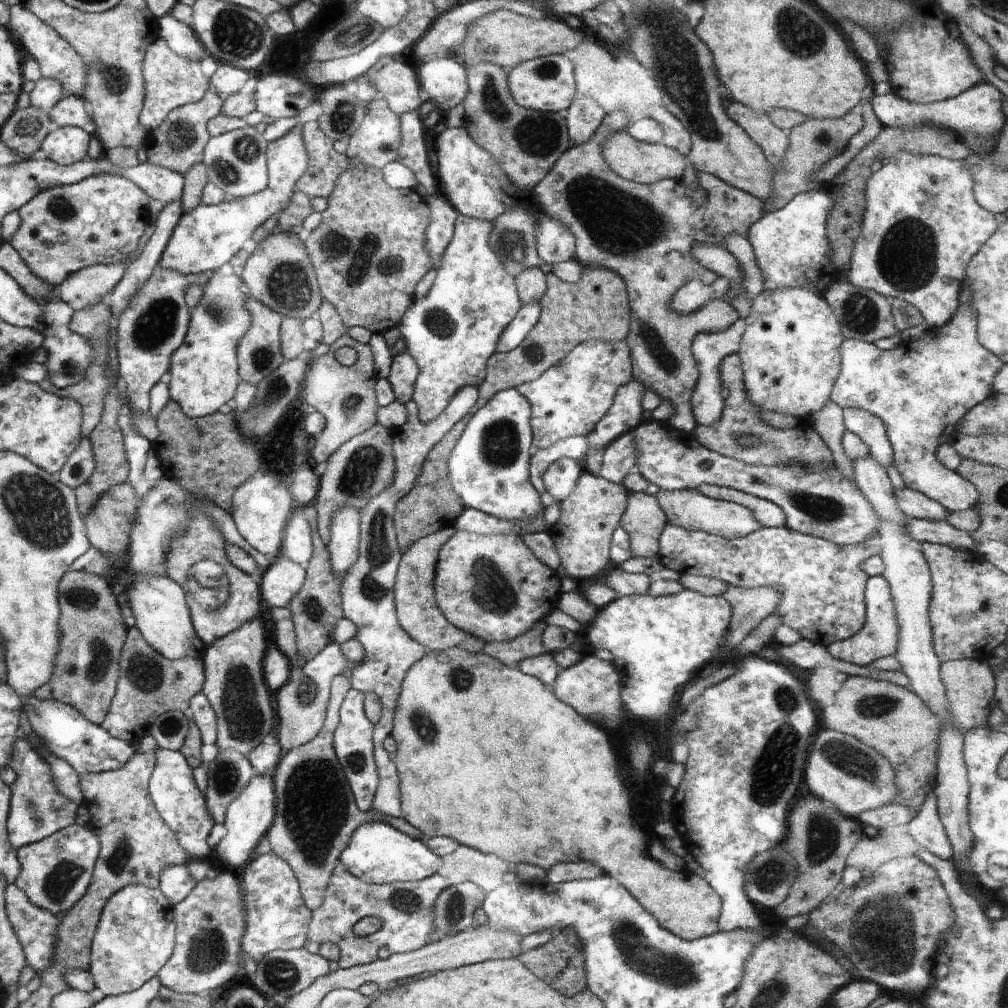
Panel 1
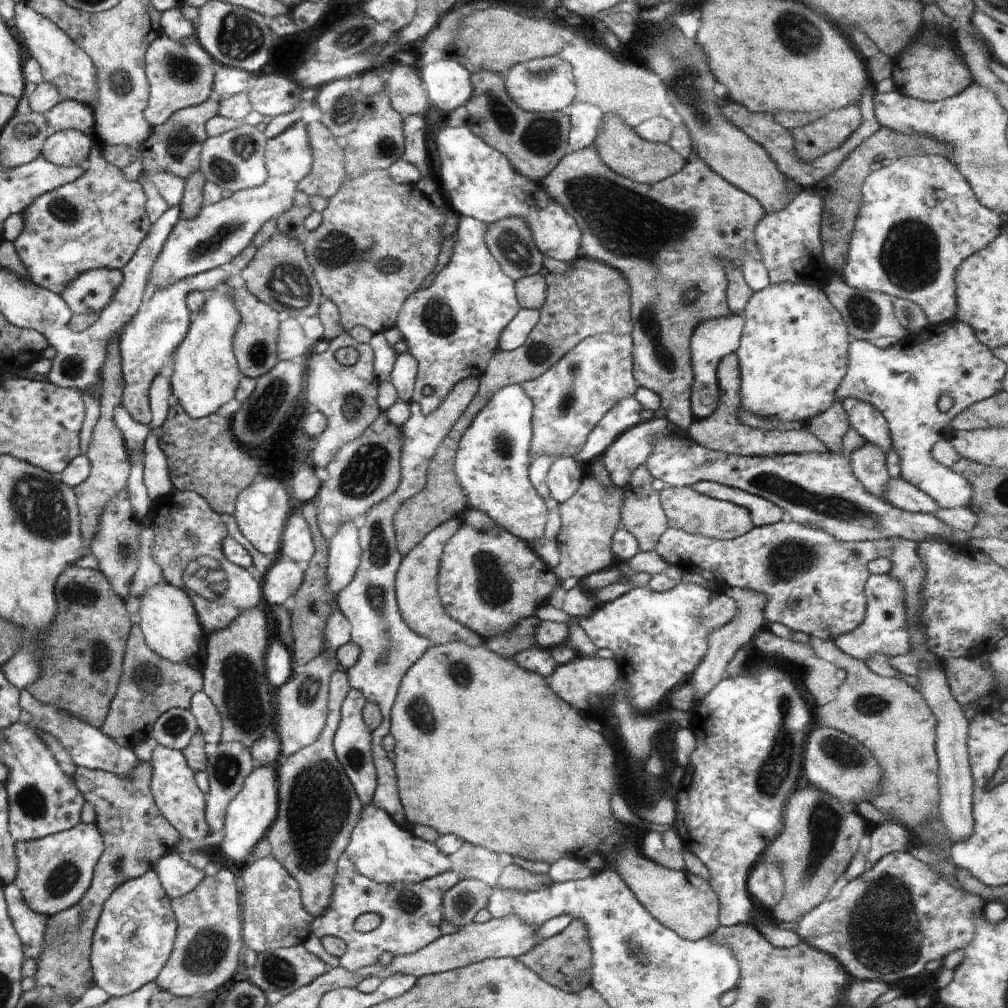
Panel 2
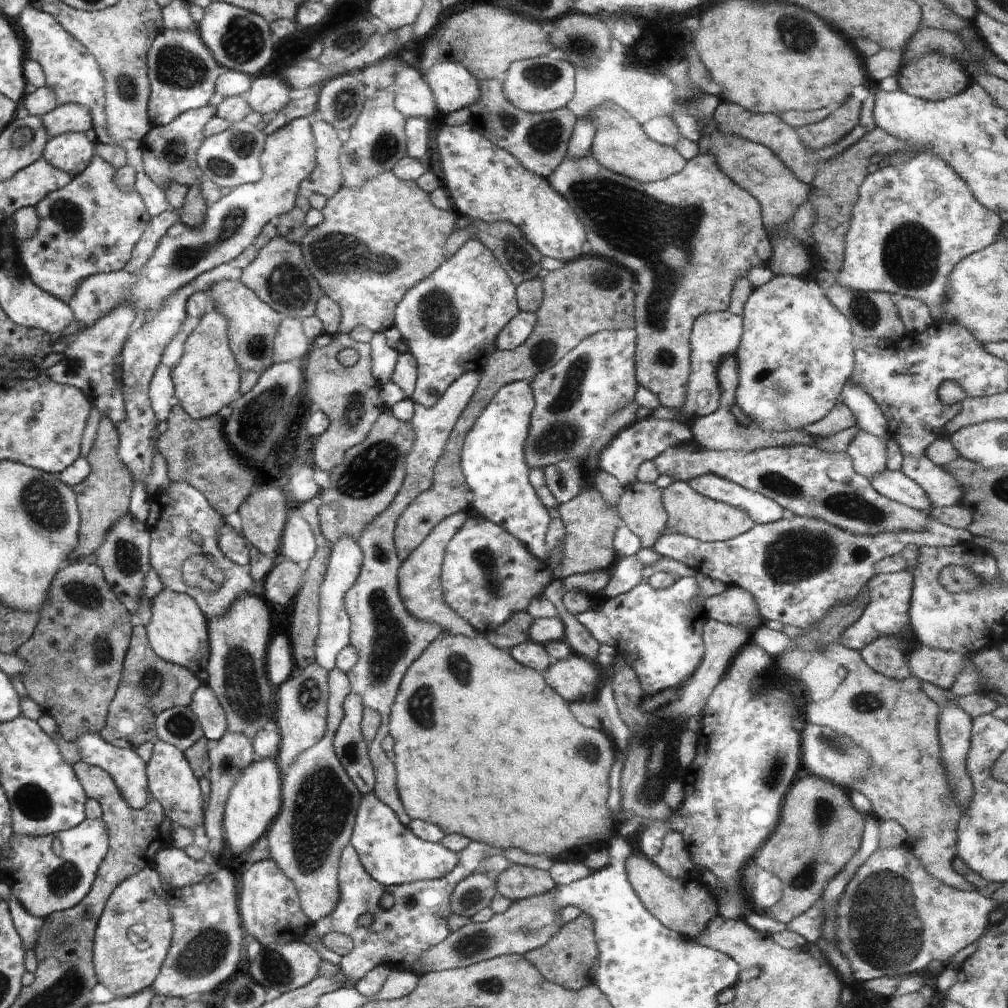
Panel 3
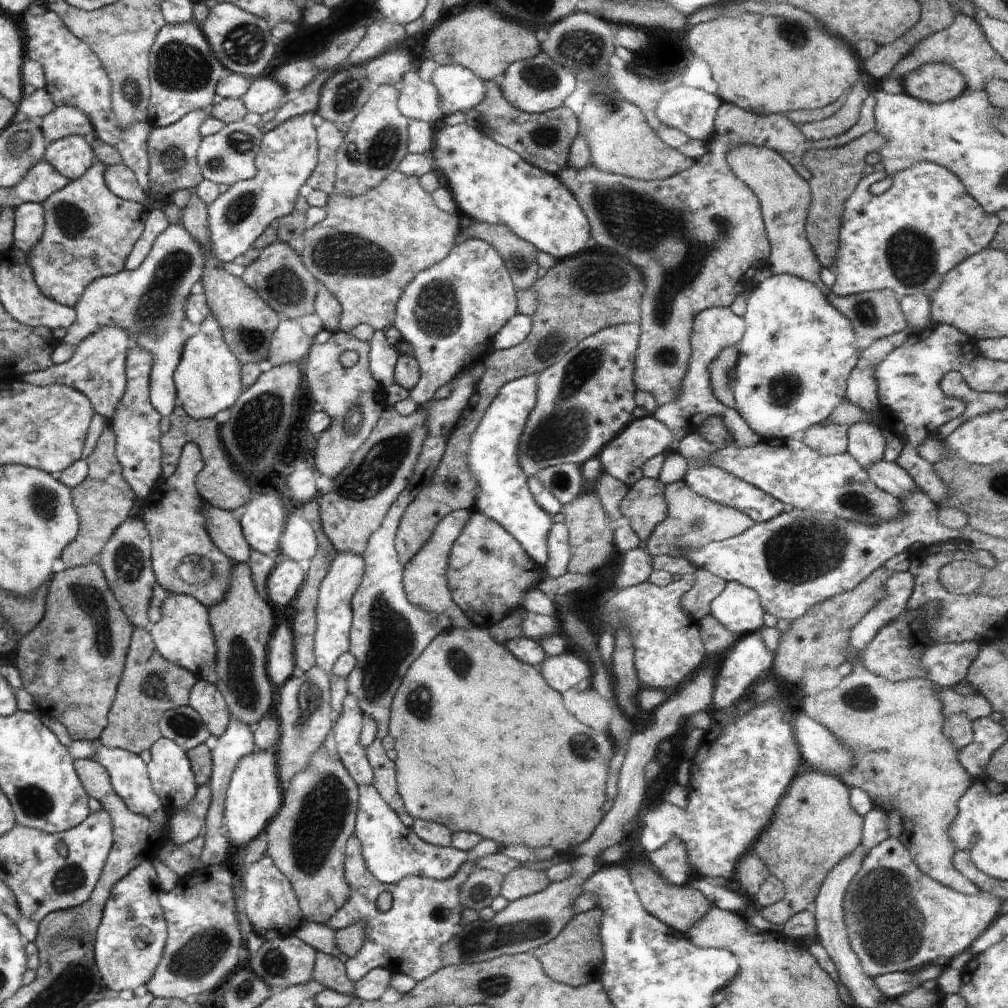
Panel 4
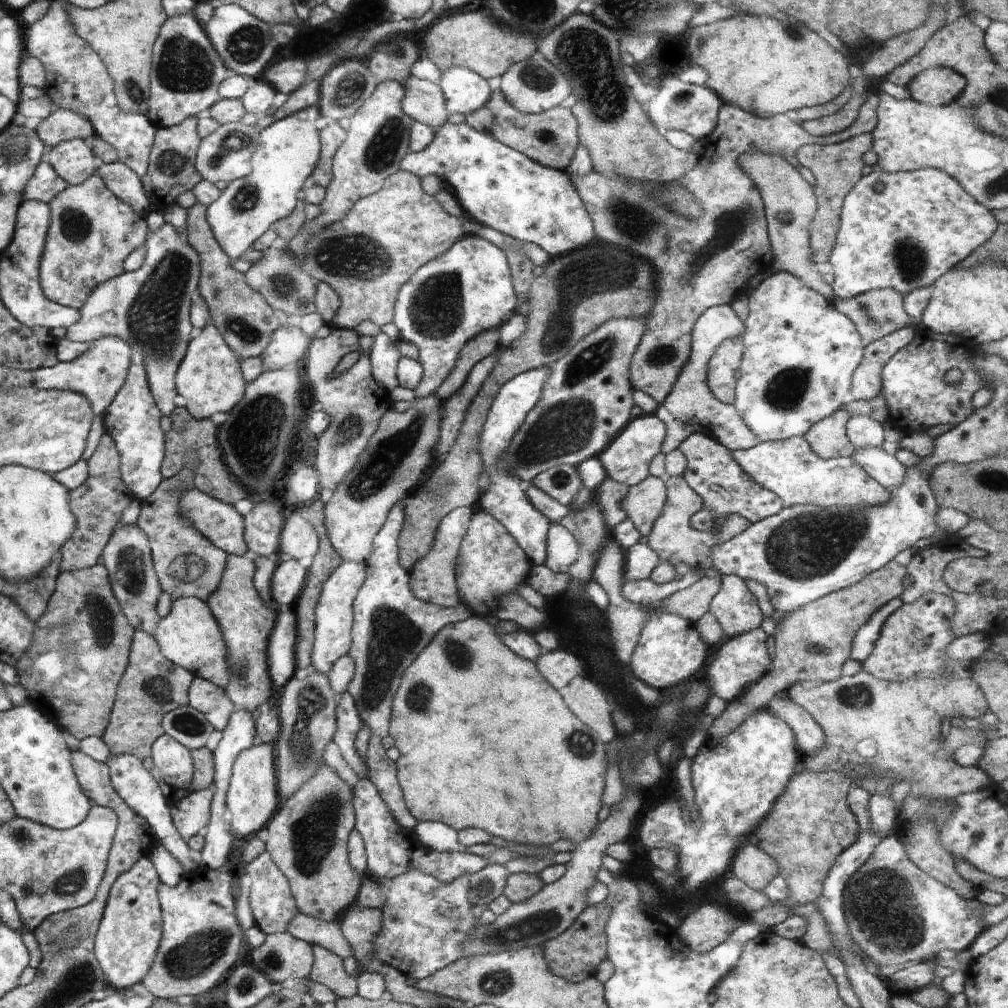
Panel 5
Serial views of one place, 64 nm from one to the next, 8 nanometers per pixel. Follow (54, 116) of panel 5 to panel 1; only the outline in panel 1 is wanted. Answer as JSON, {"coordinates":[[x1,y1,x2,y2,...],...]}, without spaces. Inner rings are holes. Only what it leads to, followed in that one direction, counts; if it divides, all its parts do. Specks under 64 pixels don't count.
{"coordinates":[[83,97,61,98,48,112,57,126,83,128,87,133,94,130,93,118,88,103]]}

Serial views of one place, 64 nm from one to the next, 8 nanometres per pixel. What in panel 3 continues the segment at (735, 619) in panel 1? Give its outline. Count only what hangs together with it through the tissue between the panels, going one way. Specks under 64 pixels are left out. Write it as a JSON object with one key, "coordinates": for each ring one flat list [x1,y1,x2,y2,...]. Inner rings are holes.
{"coordinates":[[706,619,706,624,702,628,702,640,704,643,705,653,702,657,701,666,687,678,686,686,684,686,684,696,678,704,670,706,670,710,674,714,688,714,688,716,694,716,694,714,701,714,706,708,706,700,710,696,710,692,714,690,714,686,720,682,722,676,726,674,732,658,738,654,738,650,747,644,751,640,752,630,748,629,748,626,740,624,735,626,731,624,721,623,712,619]]}

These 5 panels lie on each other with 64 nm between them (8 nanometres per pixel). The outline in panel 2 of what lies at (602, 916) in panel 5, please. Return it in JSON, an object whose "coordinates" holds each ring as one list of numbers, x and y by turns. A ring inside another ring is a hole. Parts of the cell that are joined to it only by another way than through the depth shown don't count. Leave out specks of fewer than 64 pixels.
{"coordinates":[[572,919,561,932,536,944,530,952,518,957,532,972,536,972,548,984,564,990,564,992,580,992,591,986,592,946,584,922]]}

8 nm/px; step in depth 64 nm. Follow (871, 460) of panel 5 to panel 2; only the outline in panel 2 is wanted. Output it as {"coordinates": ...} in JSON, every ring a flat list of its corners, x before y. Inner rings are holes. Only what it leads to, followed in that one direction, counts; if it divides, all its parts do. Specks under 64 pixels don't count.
{"coordinates":[[890,478,884,486,884,498,894,506,916,514,934,515,941,508,925,492,904,478]]}

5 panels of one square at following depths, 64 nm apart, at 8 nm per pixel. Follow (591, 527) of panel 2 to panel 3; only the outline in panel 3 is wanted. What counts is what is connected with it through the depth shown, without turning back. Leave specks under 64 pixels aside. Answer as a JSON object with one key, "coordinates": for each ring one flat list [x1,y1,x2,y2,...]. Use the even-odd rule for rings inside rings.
{"coordinates":[[585,487,572,500,559,504,558,512,566,528,560,577,566,578,578,573,591,573,612,567,616,556,613,538,618,520,621,519,618,514,618,503,610,504,594,487]]}

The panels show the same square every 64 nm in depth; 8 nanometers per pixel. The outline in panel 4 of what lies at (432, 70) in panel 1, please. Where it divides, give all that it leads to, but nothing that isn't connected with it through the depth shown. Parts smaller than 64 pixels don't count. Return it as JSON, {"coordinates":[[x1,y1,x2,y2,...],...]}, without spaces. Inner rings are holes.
{"coordinates":[[454,61,441,64,432,74,432,84,438,88,440,106,445,115,468,112,486,98,486,84,468,68]]}

